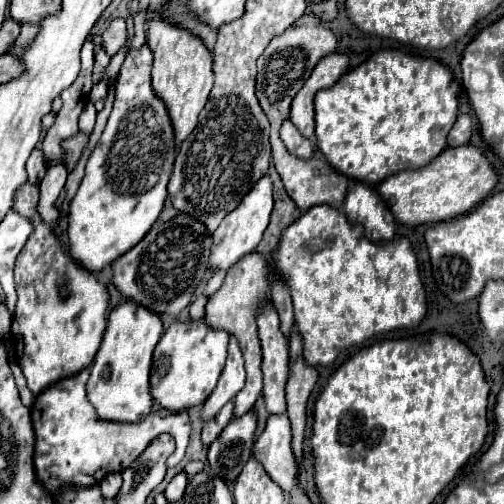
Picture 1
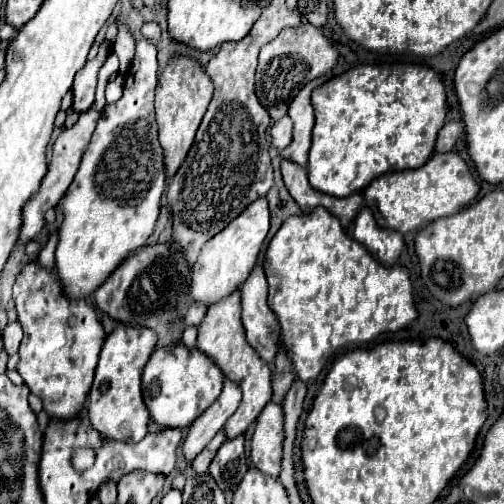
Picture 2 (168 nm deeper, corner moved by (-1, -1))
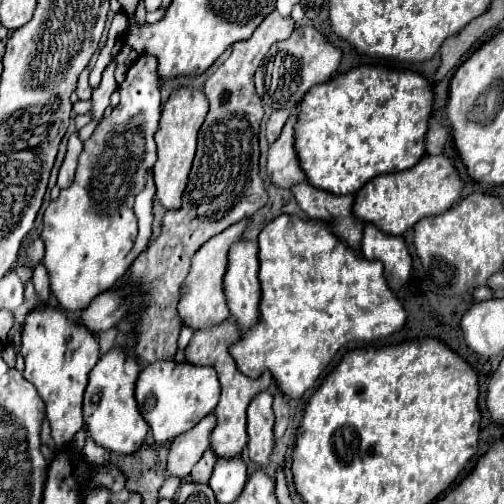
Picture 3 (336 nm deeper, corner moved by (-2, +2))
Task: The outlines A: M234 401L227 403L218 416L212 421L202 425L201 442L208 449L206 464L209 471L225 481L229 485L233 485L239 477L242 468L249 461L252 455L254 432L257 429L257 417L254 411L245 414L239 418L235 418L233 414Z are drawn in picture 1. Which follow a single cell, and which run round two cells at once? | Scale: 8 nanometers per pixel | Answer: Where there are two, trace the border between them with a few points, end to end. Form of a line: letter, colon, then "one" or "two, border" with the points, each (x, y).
A: two, border (234, 417), (219, 433), (206, 447)

